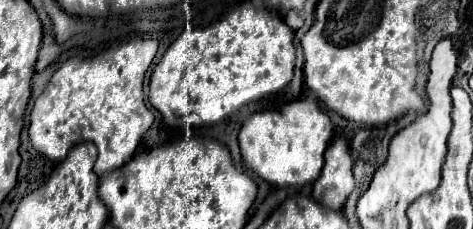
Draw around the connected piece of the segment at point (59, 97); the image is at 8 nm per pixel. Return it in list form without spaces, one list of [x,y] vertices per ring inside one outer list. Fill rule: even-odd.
[[[134,38],[90,58],[68,58],[34,102],[30,144],[46,158],[62,162],[76,144],[94,142],[98,150],[94,172],[98,176],[126,164],[154,122],[154,114],[144,106],[142,84],[156,52],[158,40]]]

